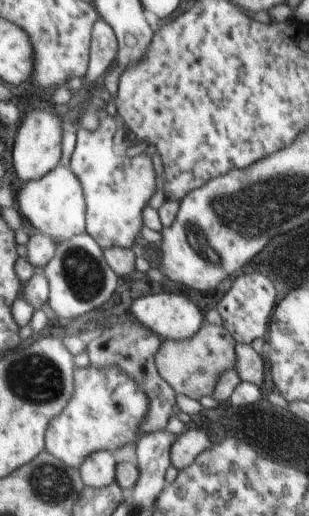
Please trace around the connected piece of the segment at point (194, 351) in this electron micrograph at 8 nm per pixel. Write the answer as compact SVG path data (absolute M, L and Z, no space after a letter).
M204 321L201 329L186 340L162 340L155 363L160 376L172 386L177 394L199 401L202 396L211 396L217 376L235 366L237 342L223 326Z

